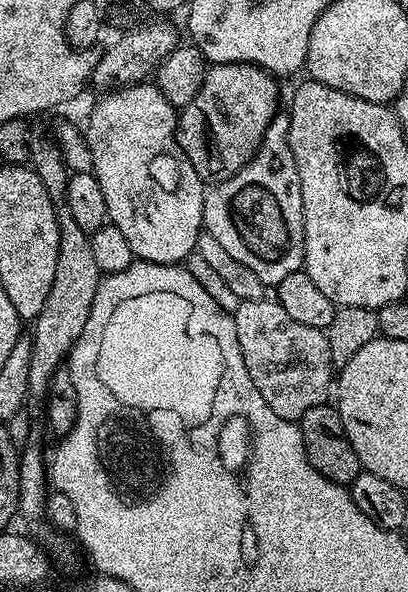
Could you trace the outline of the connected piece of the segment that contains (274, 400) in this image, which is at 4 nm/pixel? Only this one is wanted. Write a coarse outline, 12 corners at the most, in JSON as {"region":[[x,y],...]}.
{"region":[[277,299],[239,301],[264,403],[295,423],[332,389],[328,339]]}

